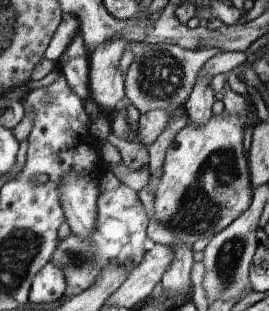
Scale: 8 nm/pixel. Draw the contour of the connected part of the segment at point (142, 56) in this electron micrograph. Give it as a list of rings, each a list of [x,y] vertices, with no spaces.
[[[149,41],[134,44],[132,51],[134,60],[125,75],[125,94],[141,114],[155,109],[165,110],[170,105],[175,109],[176,106],[182,108],[195,86],[201,67],[218,52],[222,52],[214,47],[189,50],[177,45]]]

